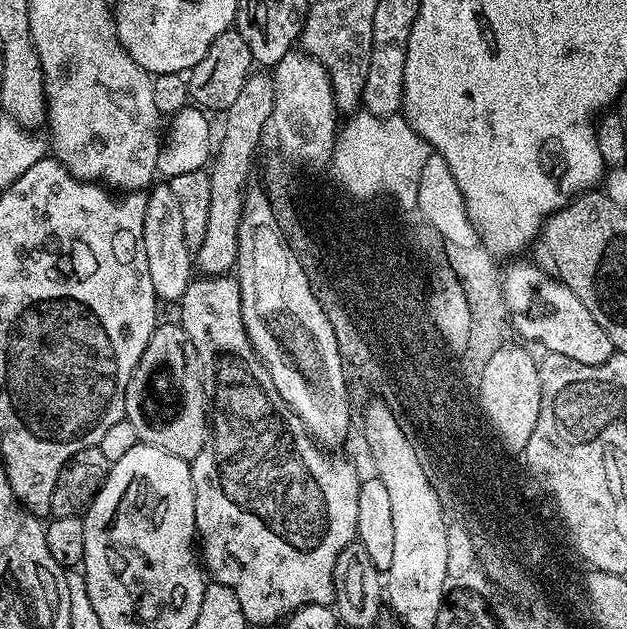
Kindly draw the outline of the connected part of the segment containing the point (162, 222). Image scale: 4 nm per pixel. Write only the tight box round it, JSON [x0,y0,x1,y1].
[144,184,192,303]

